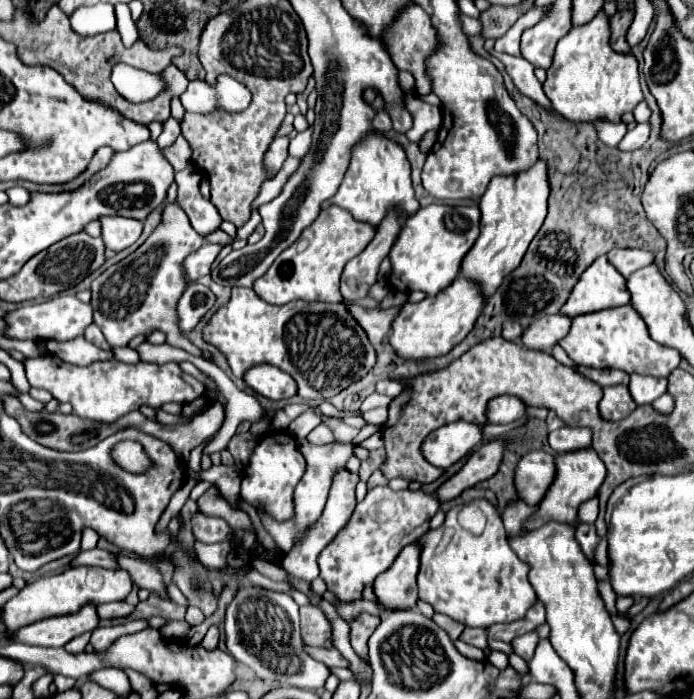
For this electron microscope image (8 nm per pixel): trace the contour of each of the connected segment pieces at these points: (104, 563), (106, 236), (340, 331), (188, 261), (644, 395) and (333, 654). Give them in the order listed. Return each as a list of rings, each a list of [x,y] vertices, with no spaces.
[[[93,548],[89,552],[81,552],[73,560],[73,566],[79,566],[79,564],[85,564],[85,566],[101,566],[101,568],[117,568],[117,556],[113,556],[107,550]]]
[[[103,216],[97,218],[101,224],[101,238],[109,250],[125,250],[131,246],[143,230],[143,222],[133,220],[133,218],[123,218],[123,216]]]
[[[235,288],[231,300],[219,308],[207,328],[203,330],[207,342],[215,344],[225,356],[237,378],[243,378],[245,372],[257,364],[271,364],[287,374],[291,374],[299,384],[299,396],[303,400],[315,398],[333,398],[343,392],[347,386],[359,382],[375,366],[375,348],[369,344],[365,330],[349,316],[349,304],[329,304],[329,302],[305,302],[295,300],[293,304],[275,306],[265,304],[251,288]]]
[[[203,244],[197,252],[191,252],[185,258],[185,282],[197,282],[201,276],[209,274],[209,266],[213,264],[215,256],[223,246],[219,244]]]
[[[631,376],[629,390],[631,390],[631,396],[637,404],[651,404],[667,392],[667,378]]]
[[[307,648],[307,652],[315,658],[315,660],[319,660],[319,662],[323,662],[327,668],[349,668],[349,662],[343,658],[343,654],[337,650],[337,648]]]

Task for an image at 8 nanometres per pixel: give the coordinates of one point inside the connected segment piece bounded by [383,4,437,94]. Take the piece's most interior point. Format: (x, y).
(410, 38)

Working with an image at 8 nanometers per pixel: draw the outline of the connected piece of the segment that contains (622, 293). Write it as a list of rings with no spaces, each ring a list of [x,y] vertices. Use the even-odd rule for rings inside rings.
[[[601,256],[581,274],[569,300],[561,306],[561,314],[575,318],[629,304],[629,298],[631,294],[625,286],[625,278],[609,264],[607,256]]]

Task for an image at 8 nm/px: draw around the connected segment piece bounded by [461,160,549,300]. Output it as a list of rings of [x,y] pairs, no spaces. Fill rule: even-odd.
[[[539,160],[527,172],[515,176],[495,176],[489,182],[487,192],[479,200],[481,236],[477,238],[477,244],[473,244],[473,252],[465,256],[465,268],[461,268],[461,276],[475,282],[485,300],[493,296],[509,272],[519,268],[529,242],[547,216],[547,196],[549,182],[543,160]]]

